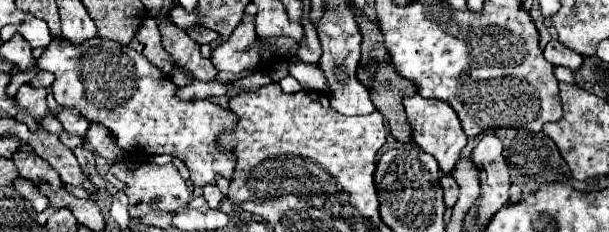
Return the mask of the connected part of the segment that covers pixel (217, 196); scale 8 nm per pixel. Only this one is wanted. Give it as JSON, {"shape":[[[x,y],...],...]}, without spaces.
{"shape":[[[207,186],[207,188],[203,188],[203,198],[207,200],[209,208],[217,208],[219,202],[223,200],[223,196],[221,196],[221,192],[219,192],[217,186]]]}

